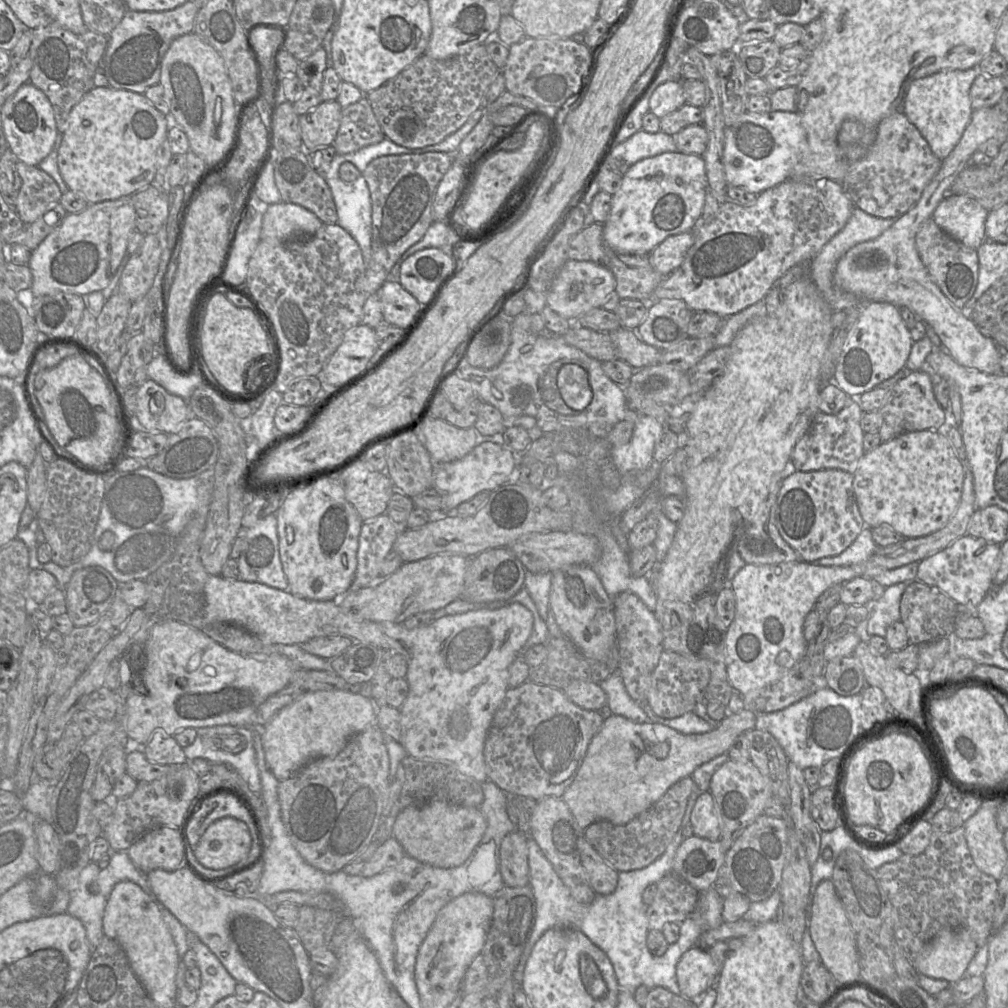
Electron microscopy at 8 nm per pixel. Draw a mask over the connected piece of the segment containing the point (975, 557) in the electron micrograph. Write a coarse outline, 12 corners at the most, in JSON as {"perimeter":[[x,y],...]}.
{"perimeter":[[966,534],[920,561],[916,579],[976,608],[1000,545]]}

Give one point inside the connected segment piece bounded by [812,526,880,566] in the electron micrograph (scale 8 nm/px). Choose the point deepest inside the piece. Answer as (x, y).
(863, 547)

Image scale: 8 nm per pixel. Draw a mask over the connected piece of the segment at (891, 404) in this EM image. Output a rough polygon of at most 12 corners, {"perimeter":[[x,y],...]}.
{"perimeter":[[923,370],[892,386],[879,409],[882,442],[938,430],[945,410]]}

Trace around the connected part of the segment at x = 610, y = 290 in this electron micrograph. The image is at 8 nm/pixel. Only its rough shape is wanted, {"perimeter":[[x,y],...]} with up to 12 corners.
{"perimeter":[[567,260],[545,295],[568,320],[615,293],[605,266]]}

